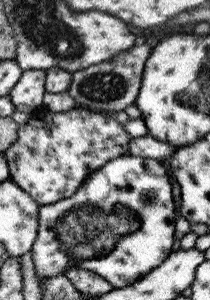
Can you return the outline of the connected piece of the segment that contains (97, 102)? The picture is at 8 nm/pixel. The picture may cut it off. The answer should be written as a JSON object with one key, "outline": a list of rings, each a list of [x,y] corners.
{"outline":[[[134,43],[126,51],[120,51],[119,54],[113,55],[110,59],[92,64],[80,71],[73,71],[71,72],[71,80],[66,93],[74,100],[77,107],[88,111],[104,115],[125,111],[126,107],[135,105],[142,70],[150,52],[150,43]]]}

